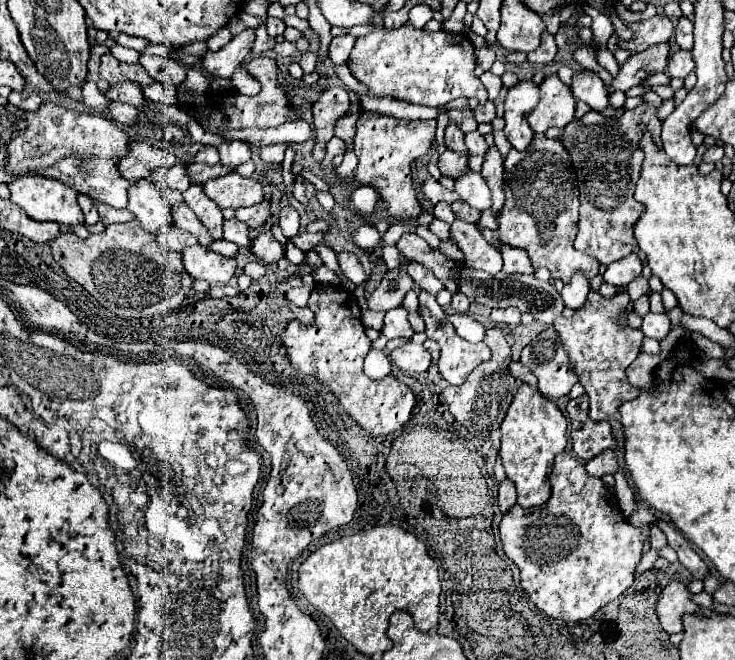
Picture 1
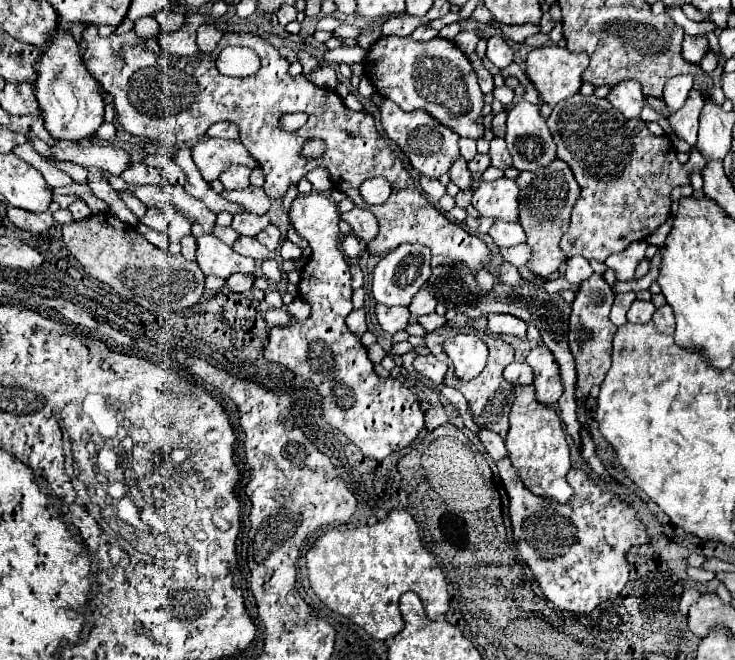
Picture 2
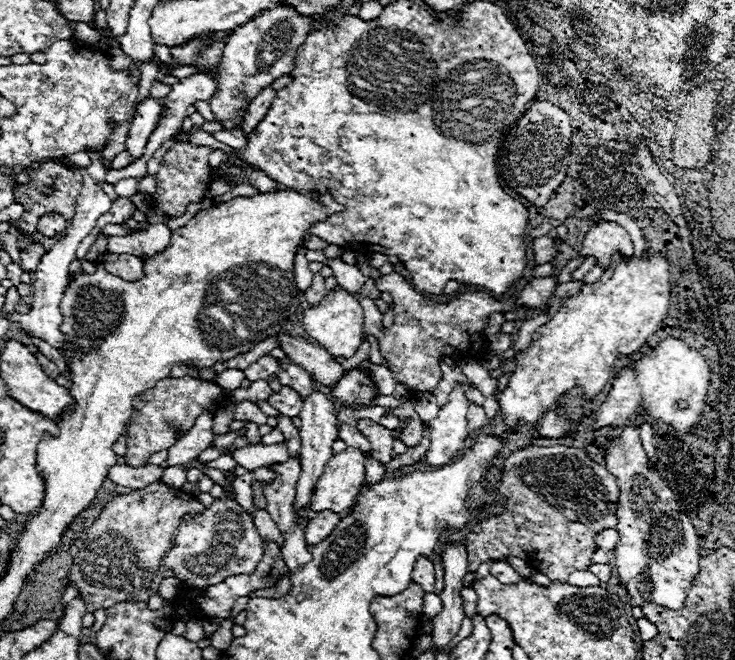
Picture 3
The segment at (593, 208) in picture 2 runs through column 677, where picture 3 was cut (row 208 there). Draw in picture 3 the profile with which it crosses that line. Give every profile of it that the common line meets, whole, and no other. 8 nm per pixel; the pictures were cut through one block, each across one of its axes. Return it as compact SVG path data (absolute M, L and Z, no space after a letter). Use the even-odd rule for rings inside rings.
M172 146L164 154L164 160L160 164L160 170L154 174L156 182L156 194L154 194L154 206L160 208L166 216L184 216L190 202L200 202L206 198L208 186L212 182L212 168L208 164L208 154L212 148L208 146Z

